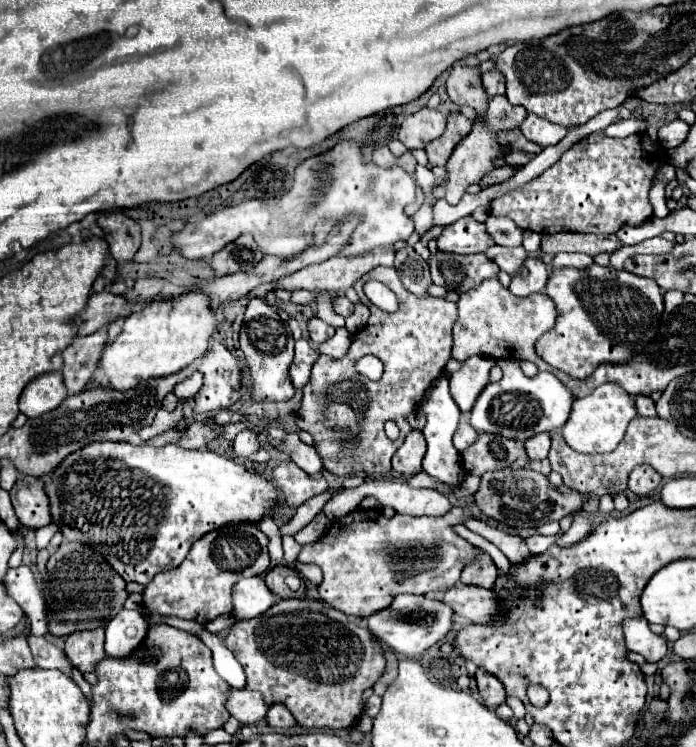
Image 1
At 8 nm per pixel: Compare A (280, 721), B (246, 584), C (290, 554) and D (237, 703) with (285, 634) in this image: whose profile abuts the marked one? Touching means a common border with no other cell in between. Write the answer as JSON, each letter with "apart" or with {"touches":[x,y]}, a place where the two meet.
{"A":{"touches":[287,709]},"B":{"touches":[259,614]},"C":"apart","D":{"touches":[259,693]}}

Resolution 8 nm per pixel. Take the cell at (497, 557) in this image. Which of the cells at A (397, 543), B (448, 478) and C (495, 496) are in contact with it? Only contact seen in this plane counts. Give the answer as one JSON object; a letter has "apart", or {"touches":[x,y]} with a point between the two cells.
{"A":{"touches":[463,536]},"B":"apart","C":"apart"}

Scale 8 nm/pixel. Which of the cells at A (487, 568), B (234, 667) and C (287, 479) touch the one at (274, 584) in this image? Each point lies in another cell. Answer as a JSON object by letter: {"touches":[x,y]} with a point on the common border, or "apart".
{"A":"apart","B":"apart","C":"apart"}

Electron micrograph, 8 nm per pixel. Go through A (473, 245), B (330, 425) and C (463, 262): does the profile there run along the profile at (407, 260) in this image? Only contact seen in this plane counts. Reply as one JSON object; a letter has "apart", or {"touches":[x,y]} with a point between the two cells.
{"A":"apart","B":{"touches":[404,285]},"C":{"touches":[429,271]}}

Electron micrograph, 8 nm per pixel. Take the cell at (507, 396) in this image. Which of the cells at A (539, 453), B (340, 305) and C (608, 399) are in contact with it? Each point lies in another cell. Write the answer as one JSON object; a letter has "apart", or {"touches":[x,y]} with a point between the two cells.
{"A":{"touches":[535,435]},"B":"apart","C":{"touches":[568,417]}}

